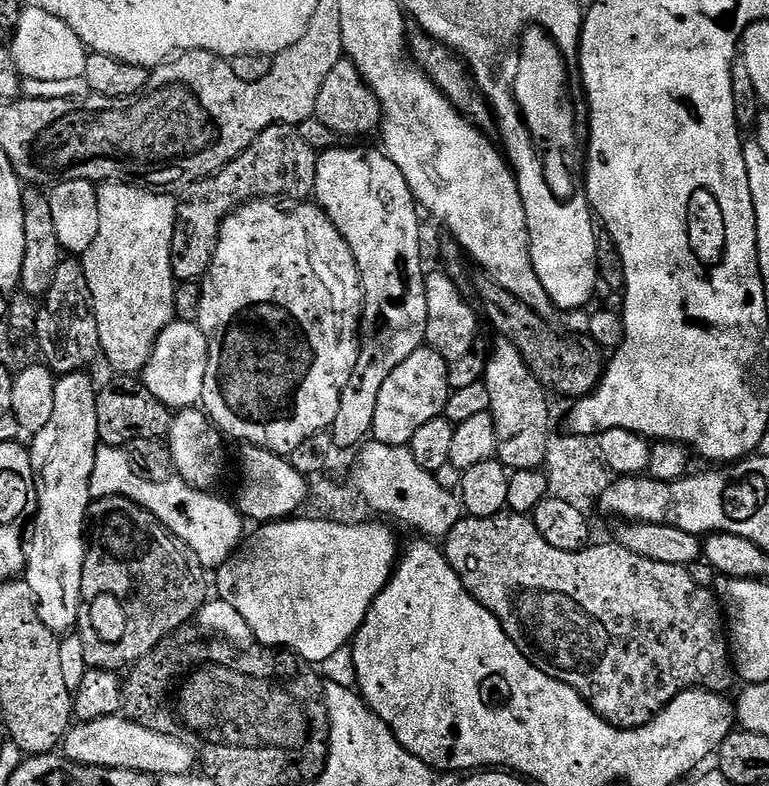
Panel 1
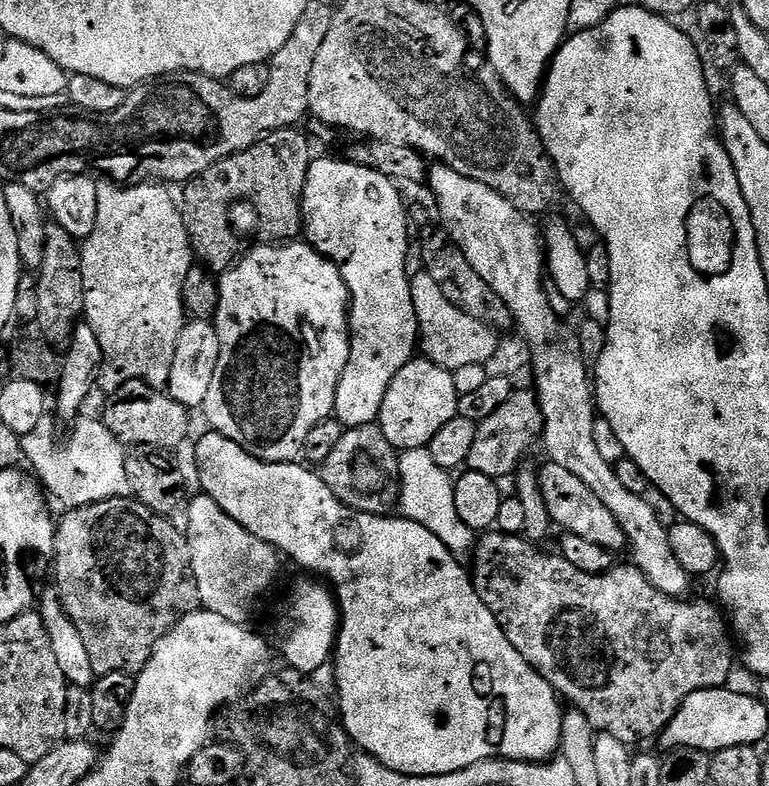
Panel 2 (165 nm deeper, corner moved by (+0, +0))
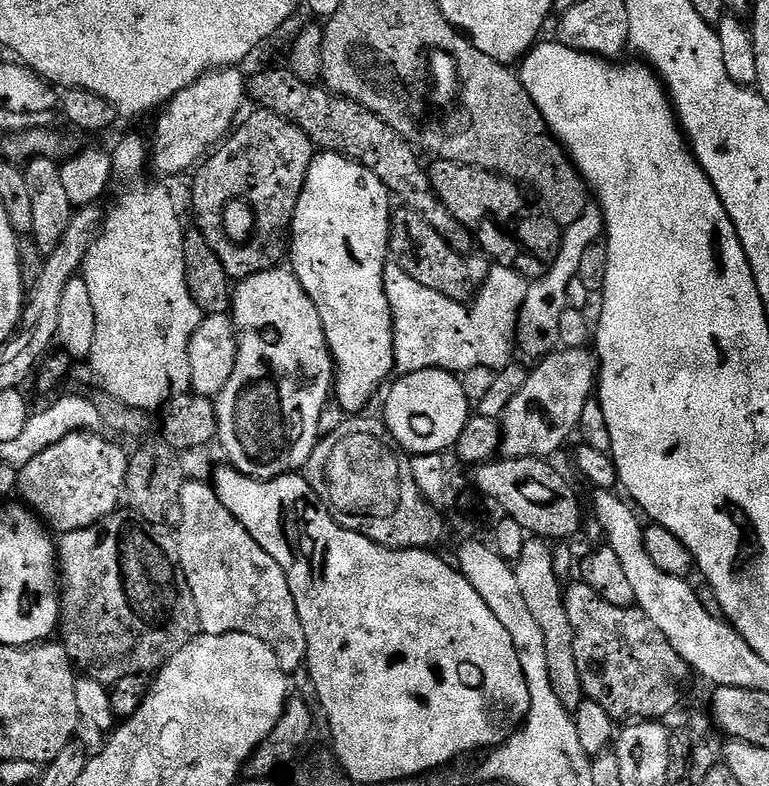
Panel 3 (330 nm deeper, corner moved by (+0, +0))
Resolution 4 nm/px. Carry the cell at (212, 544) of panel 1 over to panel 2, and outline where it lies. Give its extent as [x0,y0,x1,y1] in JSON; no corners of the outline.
[22,414,132,510]

